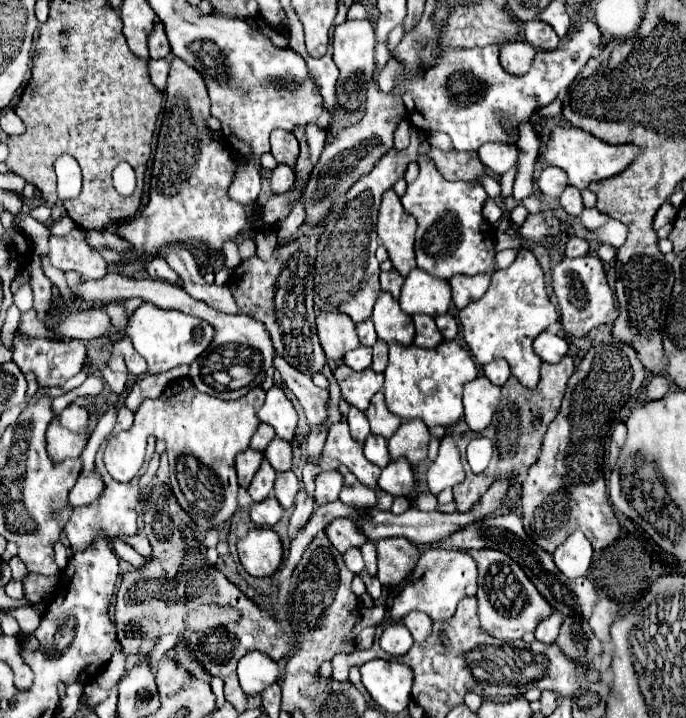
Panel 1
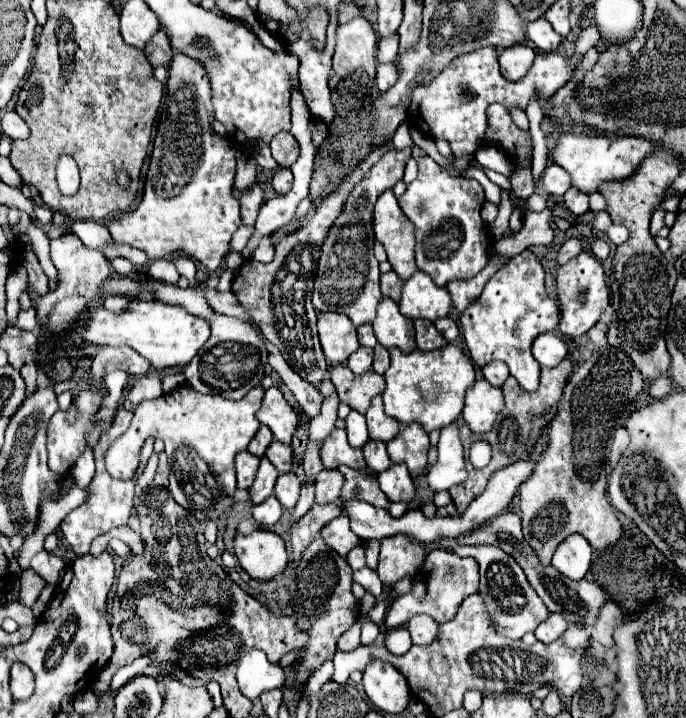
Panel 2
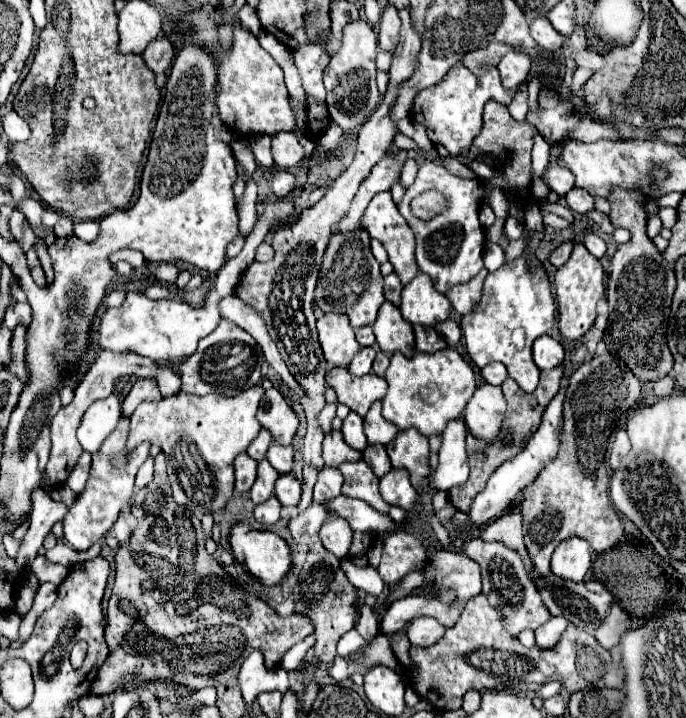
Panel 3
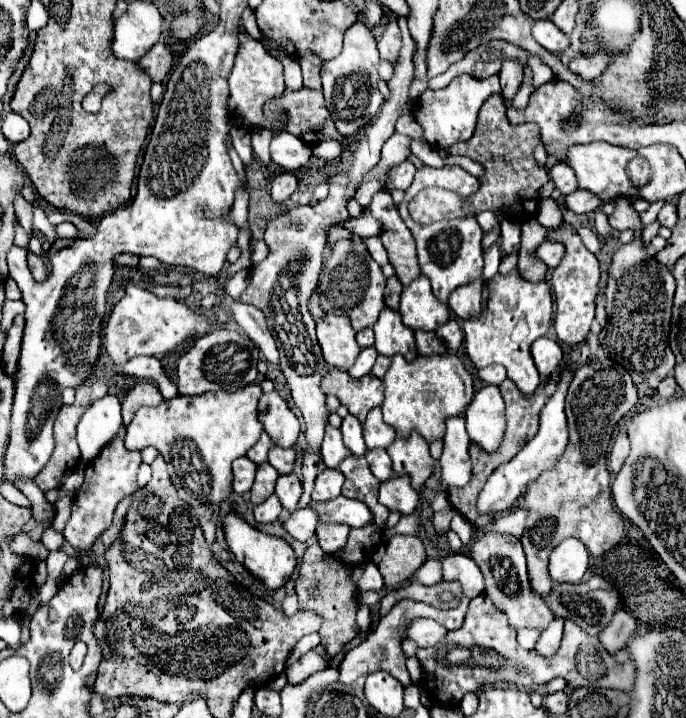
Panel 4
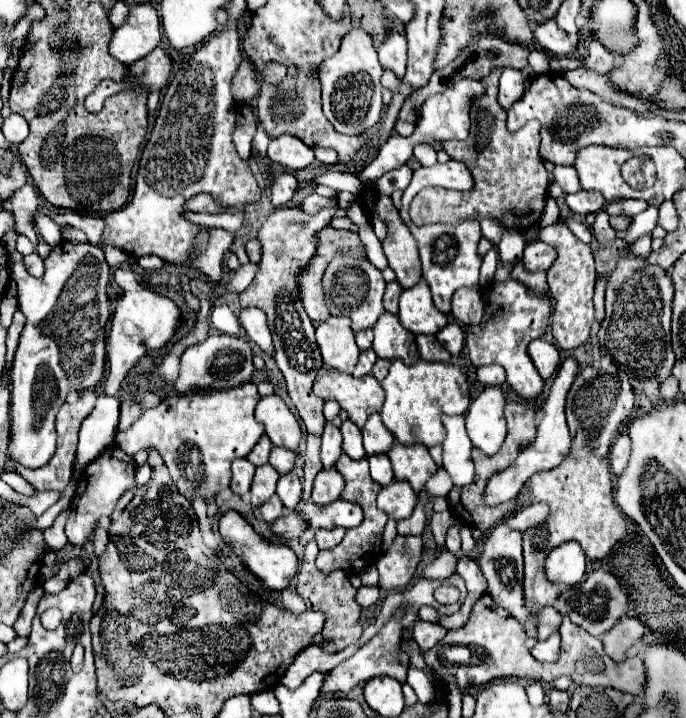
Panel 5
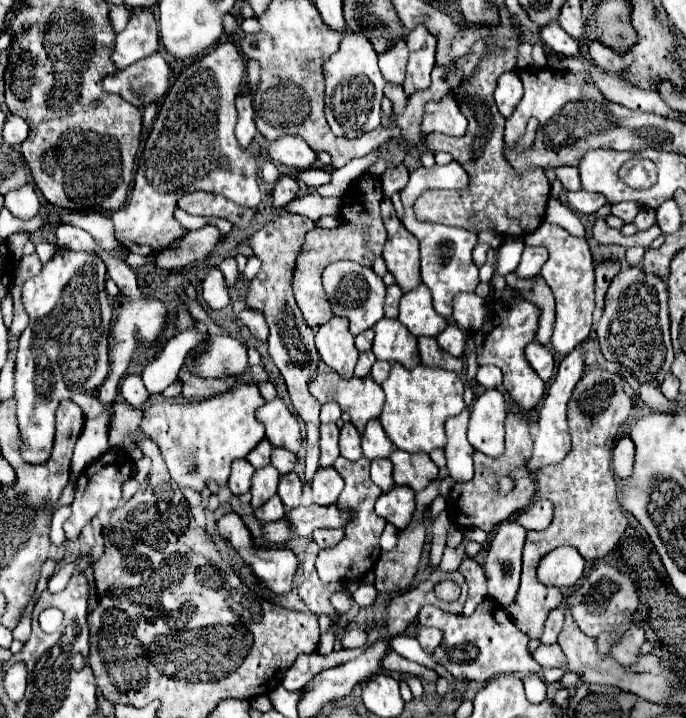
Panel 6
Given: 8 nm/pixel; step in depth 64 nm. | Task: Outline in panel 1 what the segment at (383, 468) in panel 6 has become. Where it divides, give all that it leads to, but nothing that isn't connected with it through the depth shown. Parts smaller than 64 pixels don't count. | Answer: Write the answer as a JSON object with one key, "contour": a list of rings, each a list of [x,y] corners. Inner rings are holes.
{"contour":[[[368,436],[364,442],[364,456],[374,462],[376,466],[384,468],[390,462],[390,452],[388,452],[388,442],[382,436]]]}

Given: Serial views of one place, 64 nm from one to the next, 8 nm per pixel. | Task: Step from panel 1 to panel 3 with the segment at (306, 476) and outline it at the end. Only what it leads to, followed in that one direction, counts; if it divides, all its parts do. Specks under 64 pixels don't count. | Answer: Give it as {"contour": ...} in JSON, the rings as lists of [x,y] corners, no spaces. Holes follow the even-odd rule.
{"contour":[[[408,6],[400,12],[400,18],[402,18],[402,30],[400,30],[400,42],[394,50],[394,58],[392,58],[392,66],[390,66],[388,92],[386,92],[382,104],[372,112],[372,116],[358,130],[358,148],[356,148],[354,162],[340,174],[340,178],[334,180],[332,188],[324,194],[324,198],[320,202],[316,202],[312,208],[308,208],[300,214],[298,222],[284,226],[282,230],[278,230],[274,234],[274,238],[272,238],[272,246],[276,252],[274,258],[266,264],[252,262],[244,270],[244,274],[240,276],[240,284],[236,288],[236,296],[240,300],[244,300],[246,304],[250,304],[256,312],[260,312],[262,320],[268,326],[268,334],[276,342],[286,366],[290,368],[292,376],[296,376],[296,380],[304,388],[306,396],[302,400],[302,406],[304,406],[304,412],[308,418],[308,432],[304,436],[304,462],[314,466],[316,470],[324,468],[324,460],[322,460],[324,434],[318,426],[316,416],[324,406],[324,388],[326,388],[324,376],[326,376],[328,364],[326,364],[326,360],[322,356],[322,348],[318,344],[316,318],[314,318],[314,310],[312,310],[314,286],[318,280],[322,254],[324,254],[326,244],[332,234],[332,226],[336,226],[338,220],[348,212],[350,202],[352,202],[360,182],[370,174],[372,166],[380,158],[384,158],[384,154],[392,146],[392,140],[396,134],[396,124],[390,120],[388,112],[390,112],[392,100],[396,100],[398,84],[402,84],[404,80],[408,80],[412,76],[414,60],[420,52],[420,34],[416,32],[416,28],[412,28],[412,18],[410,18]]]}

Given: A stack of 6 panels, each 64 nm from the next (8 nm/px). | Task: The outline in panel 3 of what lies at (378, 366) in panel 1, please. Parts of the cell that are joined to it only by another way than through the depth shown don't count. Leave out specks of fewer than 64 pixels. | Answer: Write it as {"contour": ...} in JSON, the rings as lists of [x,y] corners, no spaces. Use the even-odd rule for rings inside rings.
{"contour":[[[374,346],[374,348],[376,348],[376,360],[374,360],[372,370],[374,370],[374,374],[384,376],[384,372],[386,372],[386,368],[388,368],[388,364],[390,364],[390,356],[388,356],[386,352],[382,352],[378,346]]]}

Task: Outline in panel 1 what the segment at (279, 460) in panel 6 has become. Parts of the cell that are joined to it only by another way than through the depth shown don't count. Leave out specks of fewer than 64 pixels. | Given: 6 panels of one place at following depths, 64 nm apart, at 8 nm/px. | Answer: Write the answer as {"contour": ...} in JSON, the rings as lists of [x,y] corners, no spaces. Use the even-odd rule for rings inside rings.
{"contour":[[[278,436],[274,440],[270,440],[268,448],[264,450],[264,456],[276,472],[290,470],[290,466],[292,466],[292,446],[290,446],[290,442],[280,440]]]}

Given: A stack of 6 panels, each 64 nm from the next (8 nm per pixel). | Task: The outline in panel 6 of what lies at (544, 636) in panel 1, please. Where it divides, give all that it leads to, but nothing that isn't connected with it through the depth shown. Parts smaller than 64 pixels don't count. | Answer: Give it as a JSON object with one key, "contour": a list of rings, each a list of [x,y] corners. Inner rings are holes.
{"contour":[[[556,642],[556,644],[540,644],[534,652],[532,652],[532,658],[540,664],[540,666],[544,666],[544,668],[562,668],[564,664],[566,664],[566,656],[562,654],[562,648],[560,648],[560,644]]]}

